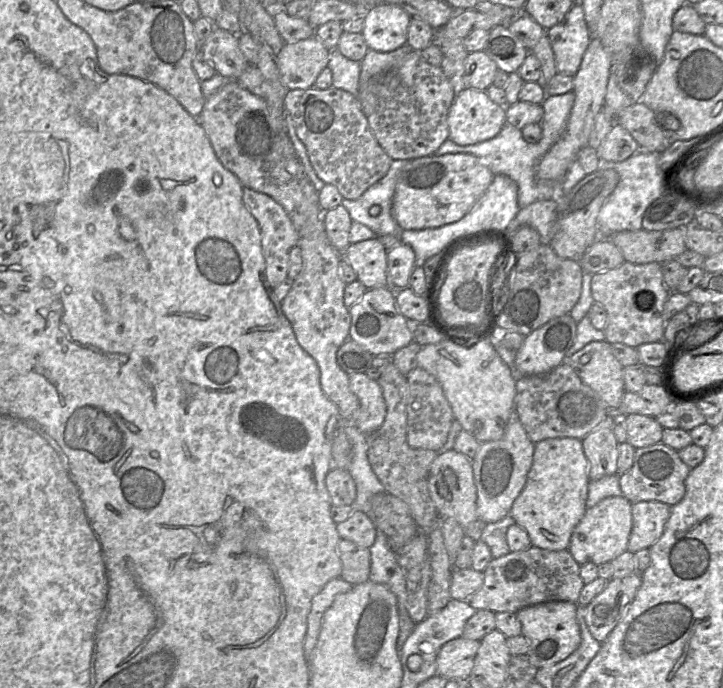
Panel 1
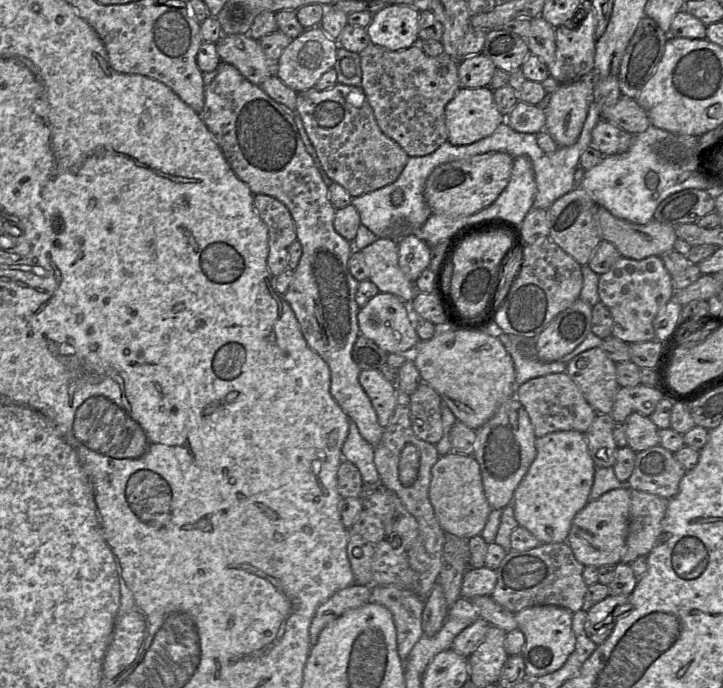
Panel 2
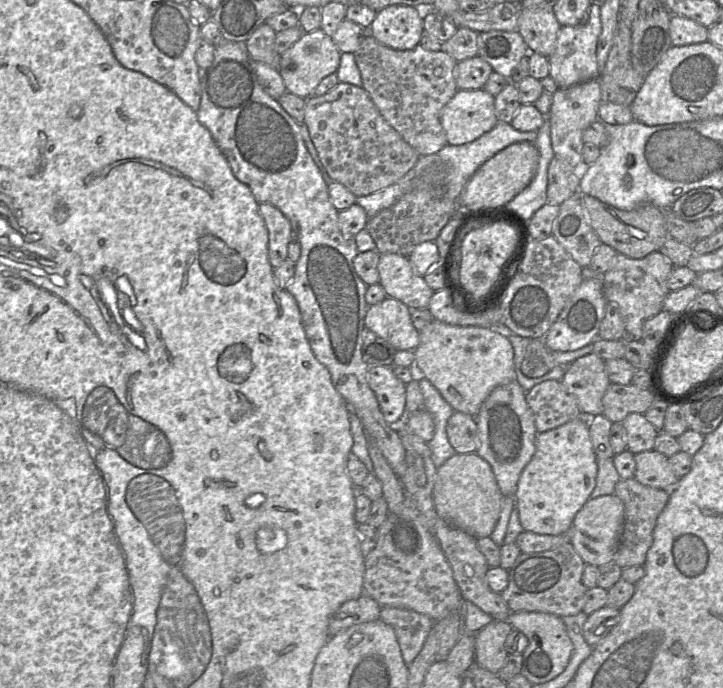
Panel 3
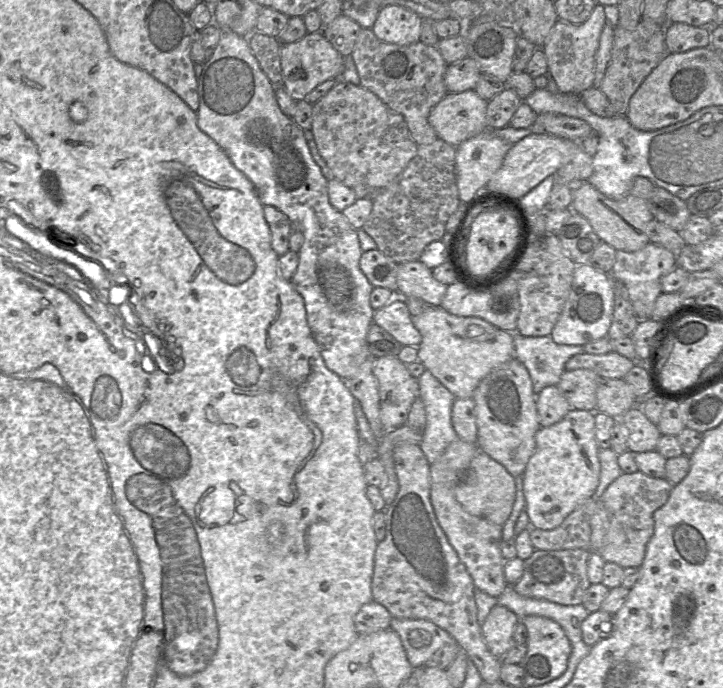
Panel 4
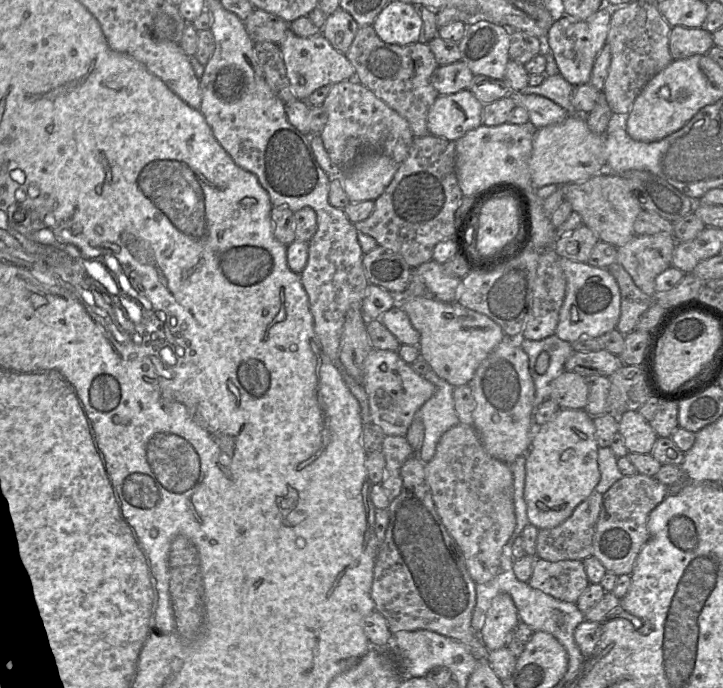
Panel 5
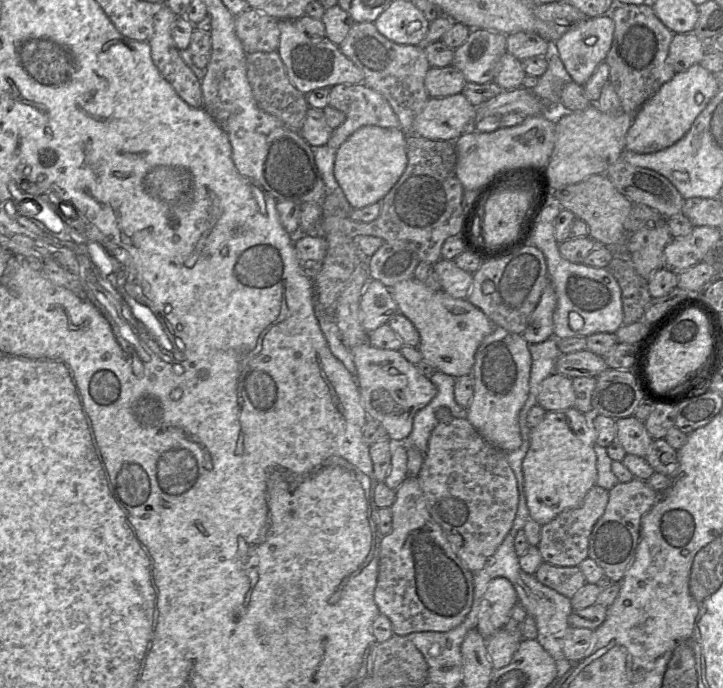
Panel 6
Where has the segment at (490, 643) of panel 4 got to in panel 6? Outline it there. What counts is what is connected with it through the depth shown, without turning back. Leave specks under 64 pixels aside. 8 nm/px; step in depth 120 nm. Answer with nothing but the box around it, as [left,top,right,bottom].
[478,577,517,638]

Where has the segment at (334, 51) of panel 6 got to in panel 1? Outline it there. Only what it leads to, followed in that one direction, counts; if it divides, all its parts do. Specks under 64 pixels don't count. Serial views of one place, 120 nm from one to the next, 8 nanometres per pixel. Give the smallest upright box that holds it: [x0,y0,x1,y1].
[276,35,330,89]

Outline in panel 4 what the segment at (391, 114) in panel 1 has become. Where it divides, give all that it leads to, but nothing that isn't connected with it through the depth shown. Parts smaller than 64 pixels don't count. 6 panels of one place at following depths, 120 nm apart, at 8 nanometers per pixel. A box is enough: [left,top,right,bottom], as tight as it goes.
[351,28,448,145]

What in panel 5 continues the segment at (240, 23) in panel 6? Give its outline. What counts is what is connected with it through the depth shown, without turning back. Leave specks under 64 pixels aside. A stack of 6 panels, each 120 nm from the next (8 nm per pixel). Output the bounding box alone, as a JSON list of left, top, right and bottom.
[243,8,289,45]

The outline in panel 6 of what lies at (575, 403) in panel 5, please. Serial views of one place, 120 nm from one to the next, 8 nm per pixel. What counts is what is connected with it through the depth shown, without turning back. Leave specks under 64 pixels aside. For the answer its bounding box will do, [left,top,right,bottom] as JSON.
[537,372,575,412]

